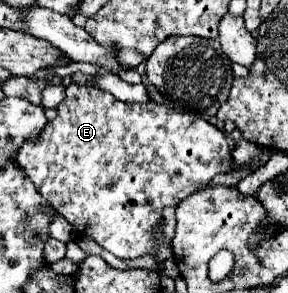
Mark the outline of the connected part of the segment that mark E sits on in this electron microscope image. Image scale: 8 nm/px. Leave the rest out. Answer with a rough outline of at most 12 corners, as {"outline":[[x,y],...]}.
{"outline":[[70,84],[18,164],[118,258],[232,172],[220,128]]}

